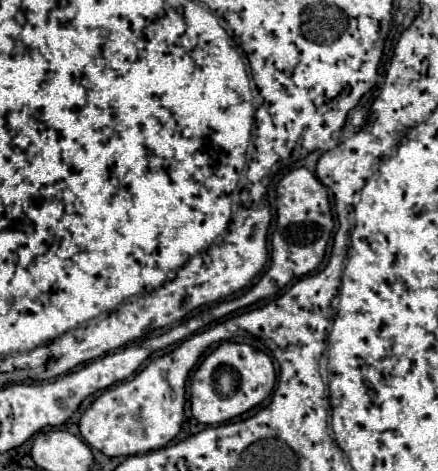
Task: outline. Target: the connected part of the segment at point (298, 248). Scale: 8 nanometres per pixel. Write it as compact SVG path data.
M296 168L288 172L278 182L278 204L276 204L276 232L272 238L272 258L270 268L264 272L264 276L244 294L229 301L223 301L210 308L210 313L215 320L221 319L232 312L246 308L258 300L264 300L268 296L280 294L286 284L290 284L294 278L306 276L312 272L326 254L326 244L330 240L334 218L328 202L326 188L322 182L306 168Z

